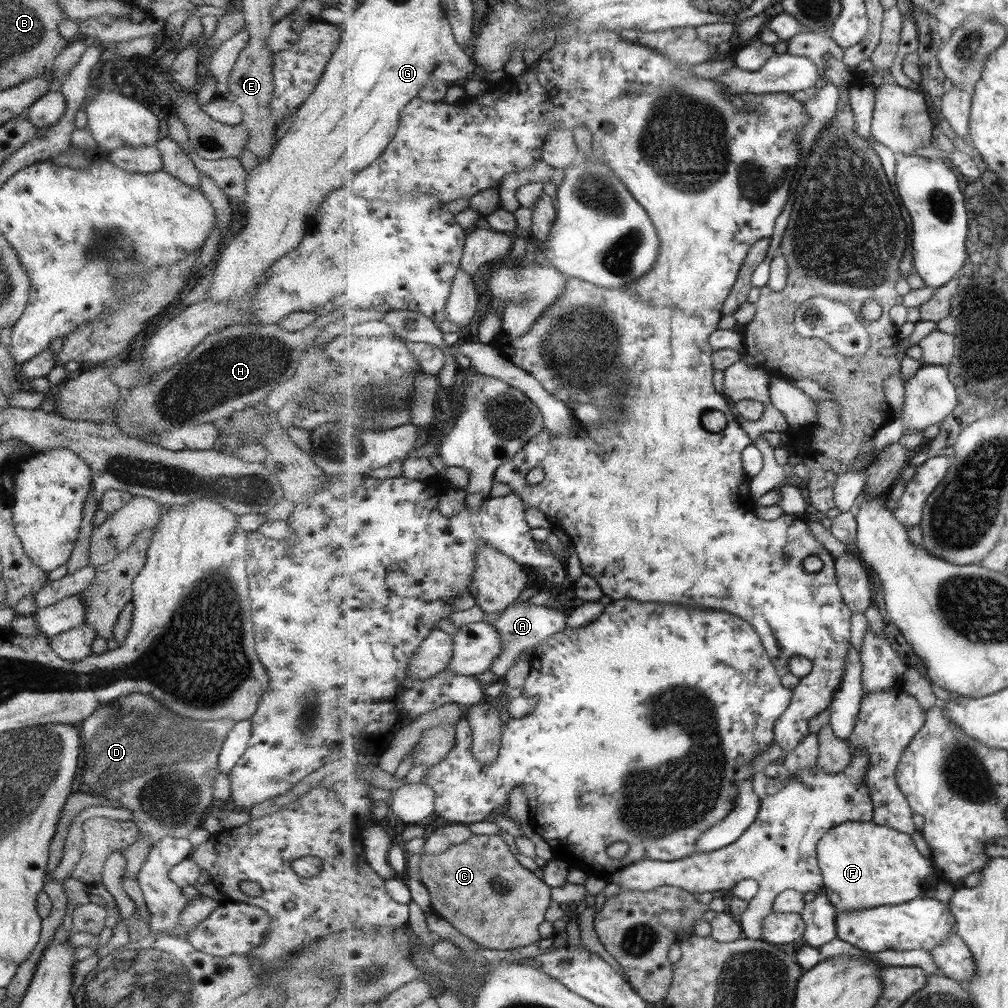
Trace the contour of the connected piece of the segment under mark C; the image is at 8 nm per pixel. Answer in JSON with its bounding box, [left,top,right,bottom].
[420,834,553,951]

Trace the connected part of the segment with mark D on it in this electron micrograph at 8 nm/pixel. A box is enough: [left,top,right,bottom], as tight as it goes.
[81,693,235,880]

